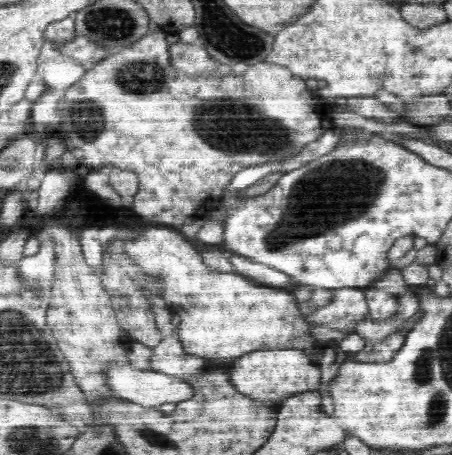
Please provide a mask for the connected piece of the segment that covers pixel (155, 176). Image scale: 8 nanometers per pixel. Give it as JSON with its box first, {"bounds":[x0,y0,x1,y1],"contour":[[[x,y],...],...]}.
{"bounds":[48,31,334,229],"contour":[[[150,31],[146,33],[140,41],[136,41],[134,45],[122,49],[120,52],[113,52],[110,56],[106,56],[92,69],[88,69],[84,73],[84,77],[74,84],[74,89],[70,88],[66,99],[57,107],[62,111],[64,117],[64,125],[60,129],[52,127],[48,131],[48,136],[60,134],[64,138],[66,149],[71,151],[72,155],[78,159],[82,159],[83,171],[91,169],[100,169],[101,165],[109,165],[109,168],[116,166],[120,169],[133,171],[139,179],[138,191],[133,195],[133,207],[129,211],[133,215],[137,215],[144,221],[154,221],[158,225],[172,225],[174,229],[180,229],[188,217],[204,217],[206,213],[210,213],[213,209],[218,209],[216,205],[221,203],[224,195],[222,189],[228,187],[228,183],[232,181],[232,177],[240,171],[252,165],[260,165],[260,163],[268,163],[268,161],[286,161],[292,159],[294,155],[298,155],[308,143],[316,141],[324,135],[325,131],[334,127],[328,110],[332,109],[330,103],[326,103],[324,99],[316,97],[311,92],[305,80],[302,77],[296,77],[291,73],[290,69],[286,69],[283,65],[272,65],[265,61],[250,64],[245,74],[223,75],[222,77],[191,77],[191,74],[183,73],[171,65],[170,45],[168,45],[167,35],[162,31]]]}

